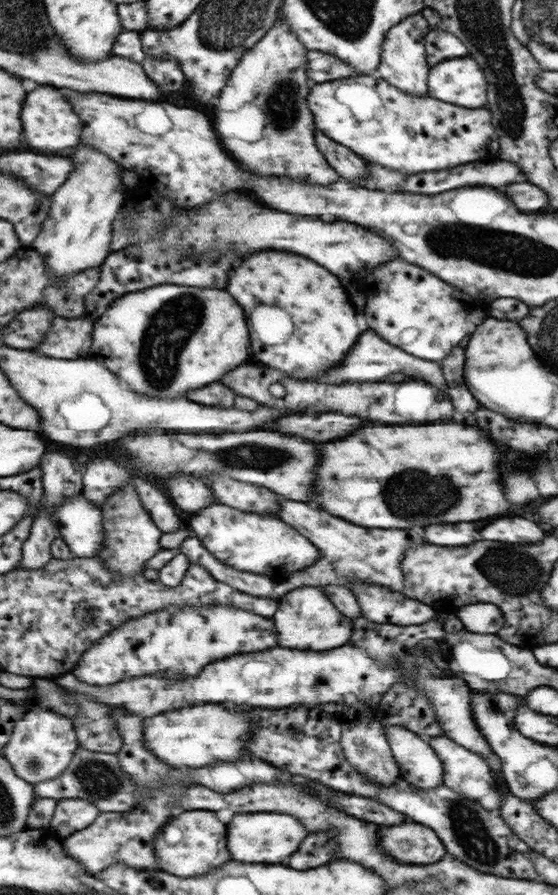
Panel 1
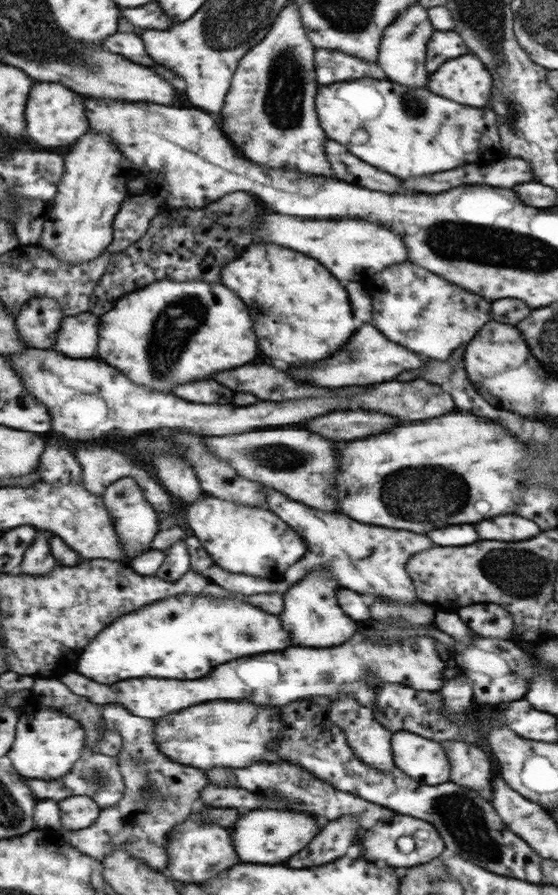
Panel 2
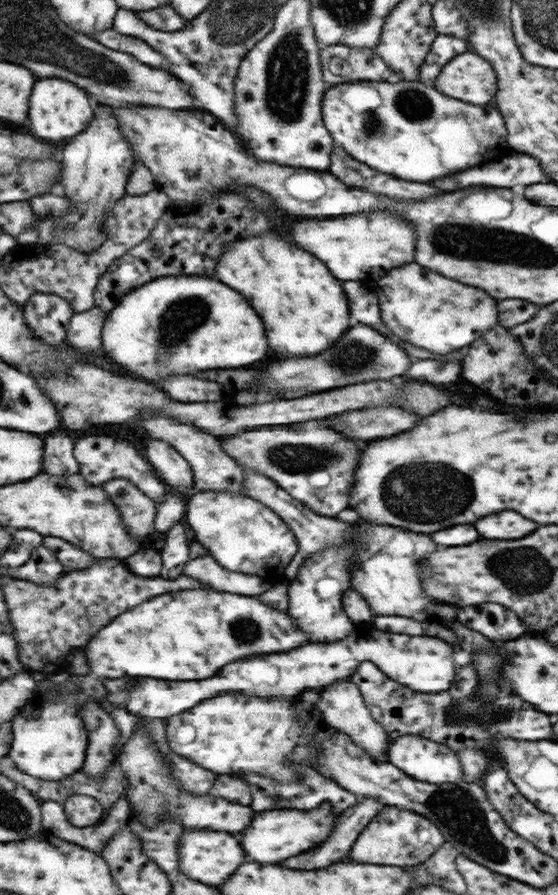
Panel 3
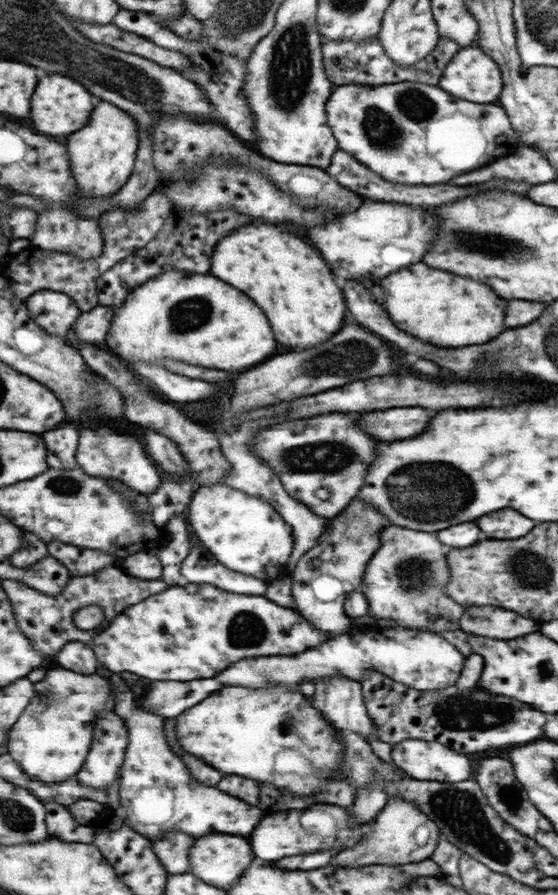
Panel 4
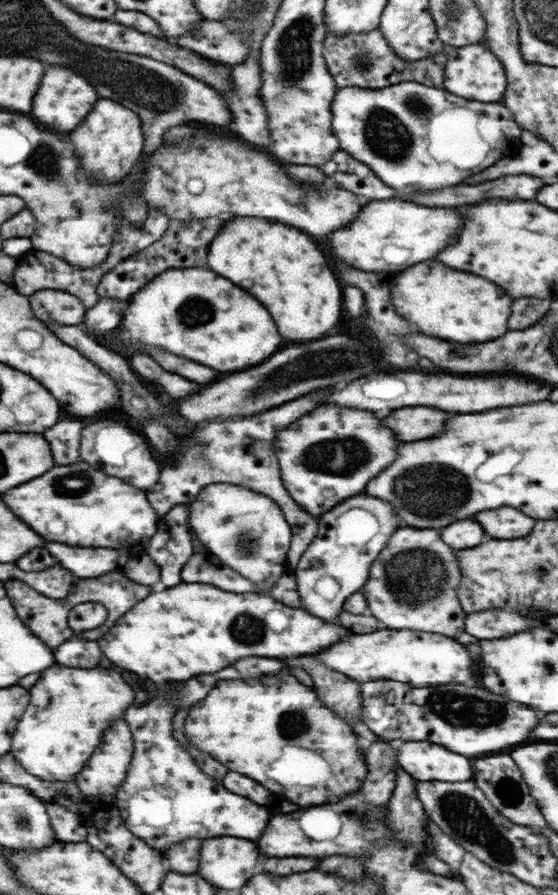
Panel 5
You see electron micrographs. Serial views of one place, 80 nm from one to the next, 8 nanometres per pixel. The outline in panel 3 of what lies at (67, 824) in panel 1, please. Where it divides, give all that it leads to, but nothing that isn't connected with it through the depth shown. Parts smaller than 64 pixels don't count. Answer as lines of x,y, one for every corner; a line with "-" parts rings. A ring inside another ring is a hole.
71,795
71,798
65,802
65,812
71,824
85,828
85,826
93,826
95,822
99,822
99,818
103,818
107,810
93,796
87,795

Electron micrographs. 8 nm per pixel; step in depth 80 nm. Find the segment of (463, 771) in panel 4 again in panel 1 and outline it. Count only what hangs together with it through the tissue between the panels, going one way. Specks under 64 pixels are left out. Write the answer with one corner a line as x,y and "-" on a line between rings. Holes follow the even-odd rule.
398,726
382,729
400,776
421,790
443,784
443,762
426,739

